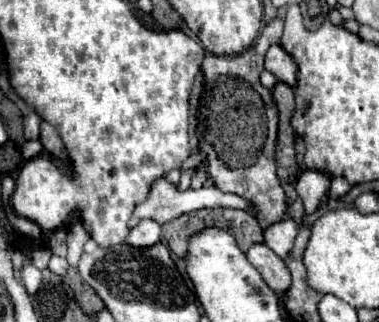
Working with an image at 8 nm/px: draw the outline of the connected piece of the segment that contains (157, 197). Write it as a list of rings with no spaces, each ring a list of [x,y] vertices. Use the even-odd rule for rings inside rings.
[[[157,178],[153,184],[151,184],[151,188],[149,188],[149,196],[145,198],[145,202],[141,202],[141,204],[137,204],[135,206],[135,210],[133,210],[133,216],[131,216],[131,220],[129,220],[129,228],[133,228],[139,220],[143,220],[143,218],[153,218],[155,222],[159,222],[159,224],[165,224],[165,222],[169,222],[169,220],[175,220],[175,218],[179,218],[181,214],[187,214],[187,212],[193,212],[193,210],[201,210],[201,208],[217,208],[217,206],[221,206],[221,208],[241,208],[241,210],[249,210],[251,206],[247,204],[247,200],[243,200],[241,196],[235,196],[235,194],[225,194],[225,192],[221,192],[219,188],[215,188],[215,186],[203,186],[203,188],[199,188],[199,190],[185,190],[185,192],[177,192],[177,188],[173,186],[173,184],[169,184],[165,178]]]

